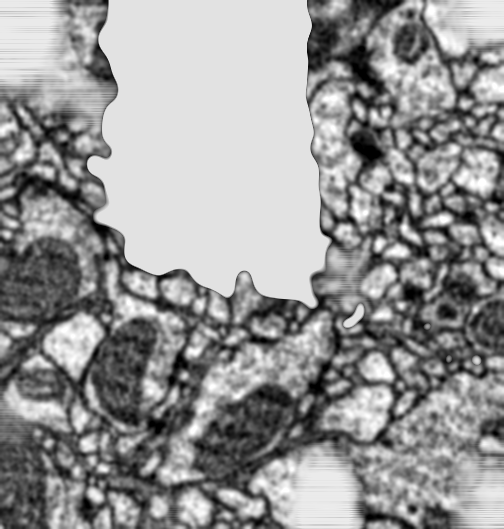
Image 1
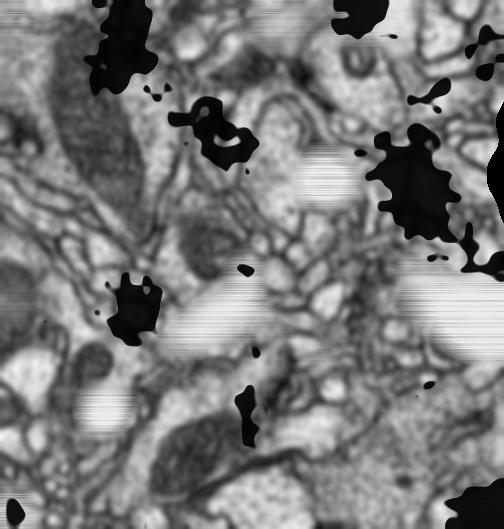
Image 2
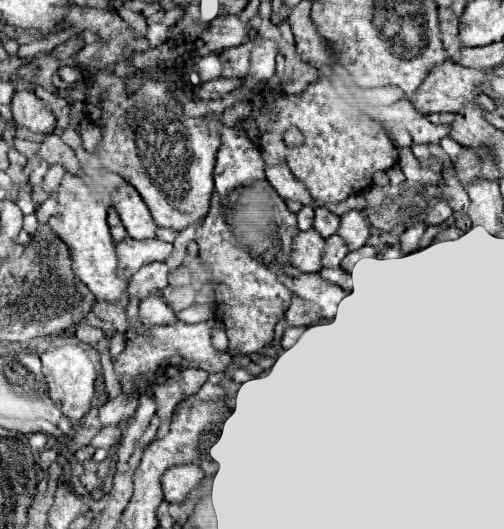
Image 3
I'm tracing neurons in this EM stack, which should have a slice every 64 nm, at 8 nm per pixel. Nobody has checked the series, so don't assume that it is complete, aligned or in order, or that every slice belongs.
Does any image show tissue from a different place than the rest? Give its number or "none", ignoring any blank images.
none

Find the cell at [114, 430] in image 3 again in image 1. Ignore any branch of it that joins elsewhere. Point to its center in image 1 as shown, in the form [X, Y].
[40, 394]

